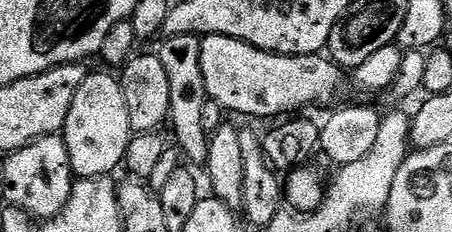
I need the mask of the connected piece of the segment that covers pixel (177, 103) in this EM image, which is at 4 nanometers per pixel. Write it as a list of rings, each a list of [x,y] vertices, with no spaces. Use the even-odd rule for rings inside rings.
[[[178,34],[167,37],[164,45],[158,49],[162,67],[166,69],[166,78],[170,78],[170,125],[176,135],[175,143],[181,153],[200,166],[208,163],[209,132],[202,130],[202,106],[208,101],[206,82],[202,82],[202,46],[201,37],[190,34]]]

